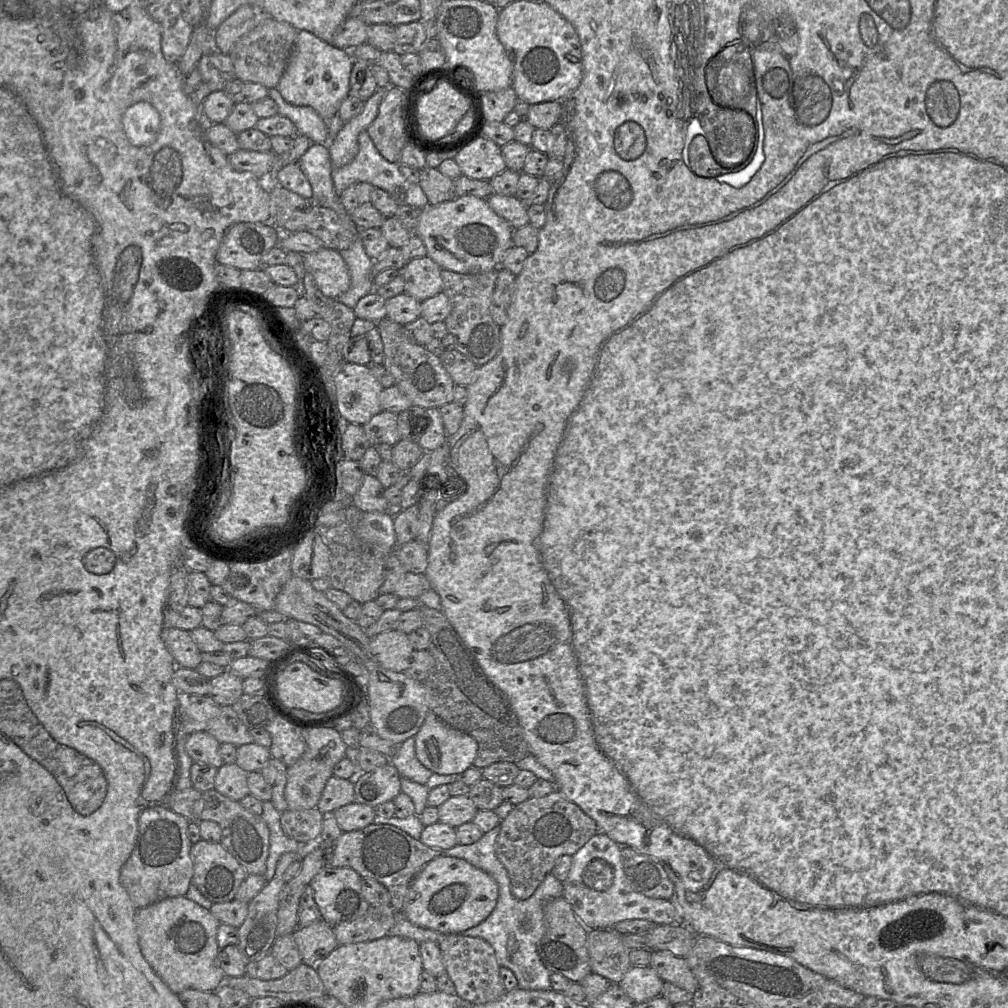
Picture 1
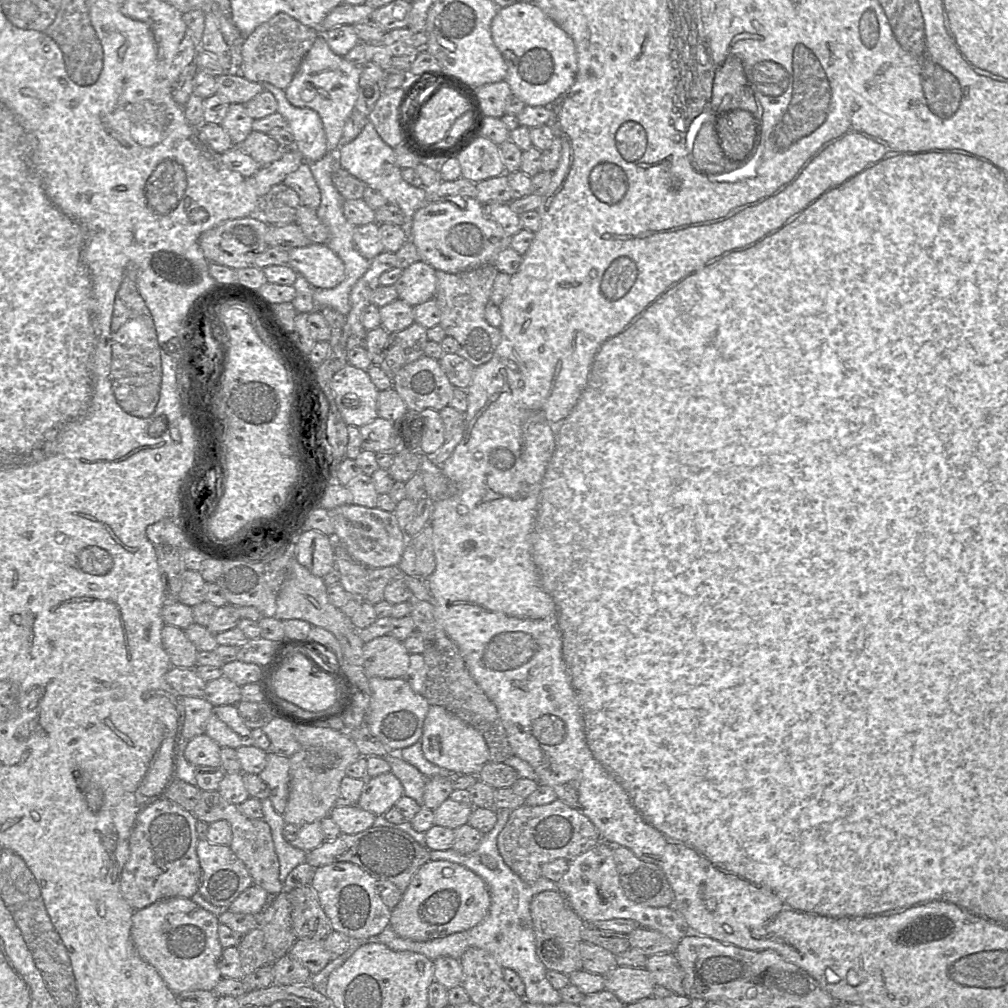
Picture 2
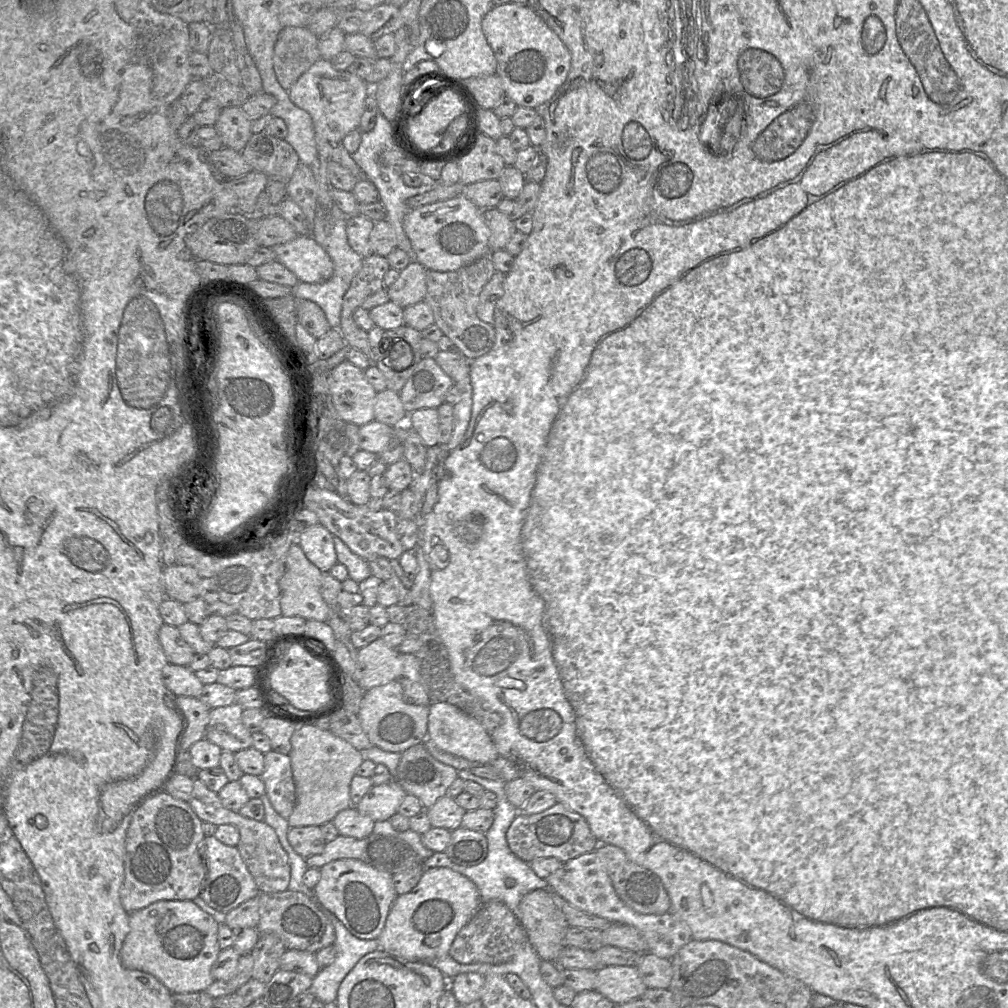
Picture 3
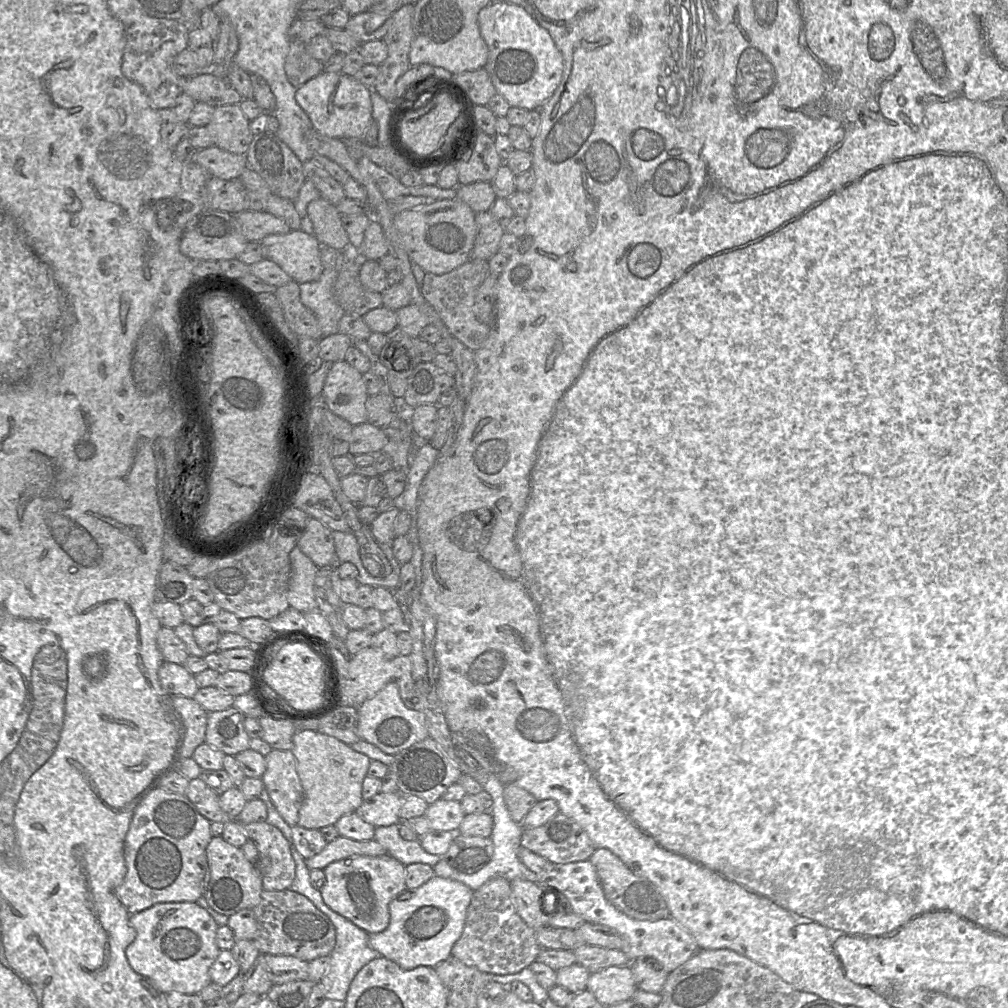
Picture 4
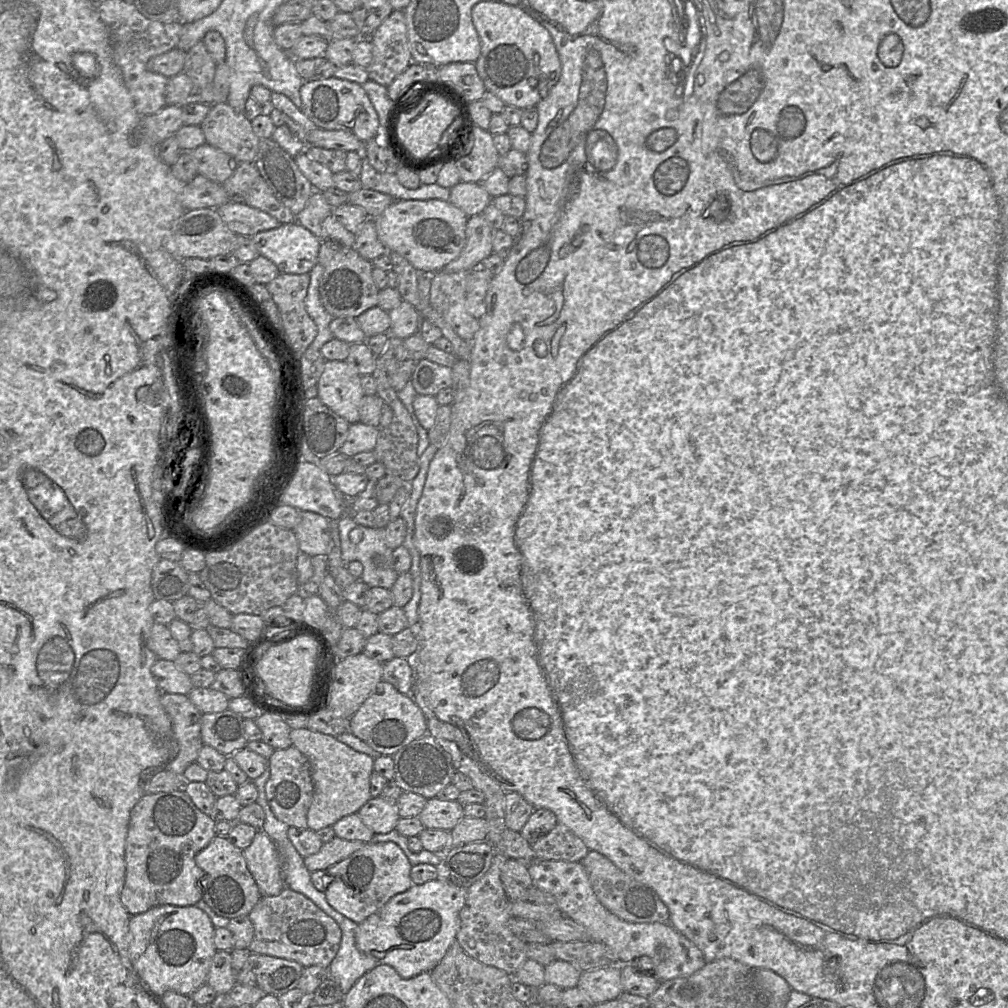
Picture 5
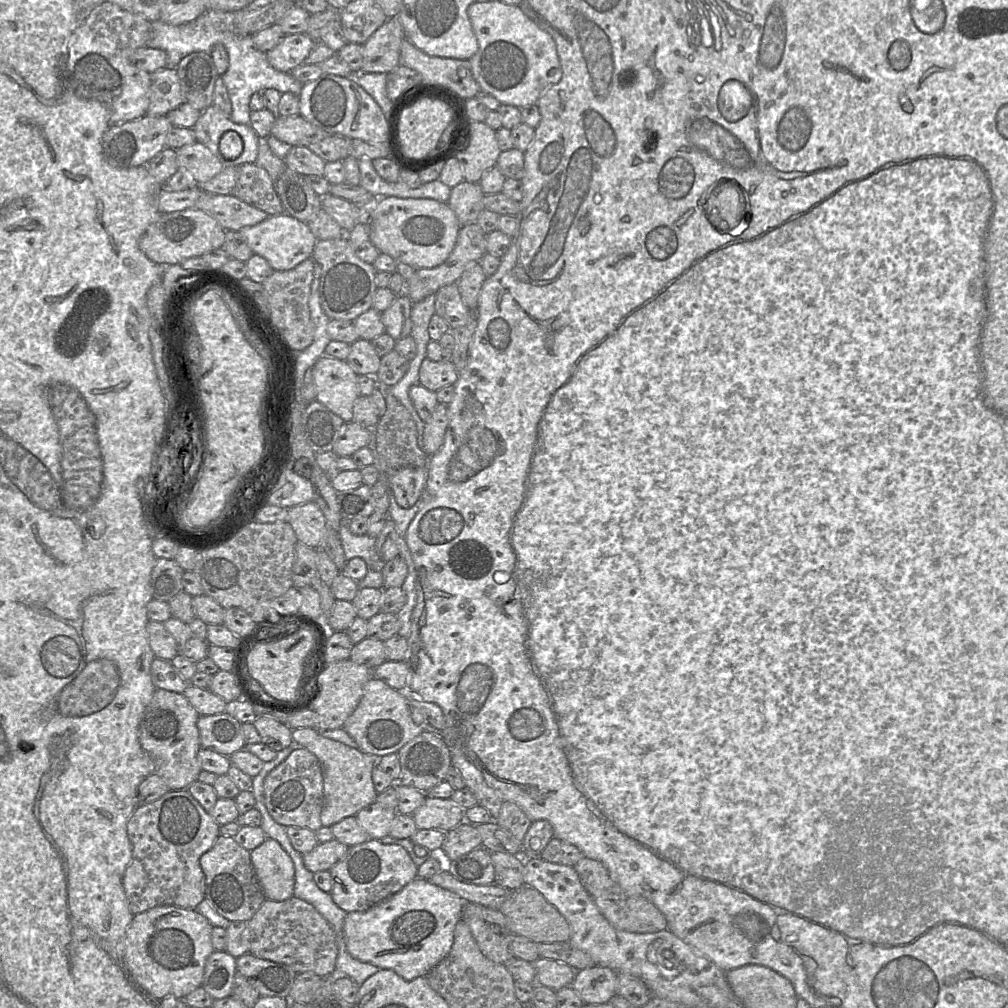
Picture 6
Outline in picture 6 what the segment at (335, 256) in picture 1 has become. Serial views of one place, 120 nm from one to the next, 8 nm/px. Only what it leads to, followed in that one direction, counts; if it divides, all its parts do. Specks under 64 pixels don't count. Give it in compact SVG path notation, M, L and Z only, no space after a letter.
M285 213L271 215L259 224L243 227L239 232L253 253L266 259L274 271L291 270L311 258L318 241L307 223Z

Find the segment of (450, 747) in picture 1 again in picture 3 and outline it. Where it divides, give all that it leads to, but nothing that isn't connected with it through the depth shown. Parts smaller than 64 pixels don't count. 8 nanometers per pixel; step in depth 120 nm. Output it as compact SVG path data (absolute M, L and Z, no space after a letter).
M446 702L429 705L426 741L444 752L471 762L491 764L499 756L491 736L485 728L476 719Z

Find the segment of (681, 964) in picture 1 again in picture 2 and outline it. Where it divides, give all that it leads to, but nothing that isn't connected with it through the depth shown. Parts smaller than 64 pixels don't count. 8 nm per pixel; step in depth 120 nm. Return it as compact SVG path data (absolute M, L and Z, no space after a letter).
M658 953L649 956L645 968L656 985L686 996L683 987L683 971L674 953Z

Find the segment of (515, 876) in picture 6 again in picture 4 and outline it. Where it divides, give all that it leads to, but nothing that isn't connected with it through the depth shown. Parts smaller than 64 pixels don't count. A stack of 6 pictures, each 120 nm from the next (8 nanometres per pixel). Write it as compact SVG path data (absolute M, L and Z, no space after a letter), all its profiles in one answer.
M525 879L510 882L515 909L524 922L537 930L548 925L548 915L541 908L542 886Z

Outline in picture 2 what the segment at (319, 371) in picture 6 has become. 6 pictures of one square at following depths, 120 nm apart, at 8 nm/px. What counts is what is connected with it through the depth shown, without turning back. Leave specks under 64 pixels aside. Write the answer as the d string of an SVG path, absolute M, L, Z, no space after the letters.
M346 364L333 376L331 388L340 415L347 425L360 428L379 417L379 390L367 370Z

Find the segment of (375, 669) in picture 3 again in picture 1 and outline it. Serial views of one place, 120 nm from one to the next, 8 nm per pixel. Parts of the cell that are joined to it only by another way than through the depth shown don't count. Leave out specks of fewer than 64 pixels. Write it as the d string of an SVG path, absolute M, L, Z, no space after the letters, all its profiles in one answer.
M396 629L371 638L370 650L383 668L394 672L404 672L414 651L408 635Z

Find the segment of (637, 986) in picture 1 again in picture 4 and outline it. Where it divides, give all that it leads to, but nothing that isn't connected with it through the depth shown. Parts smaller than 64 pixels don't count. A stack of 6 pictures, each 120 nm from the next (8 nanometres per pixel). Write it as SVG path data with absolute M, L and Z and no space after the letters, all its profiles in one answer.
M625 965L592 973L587 990L605 1007L631 999L637 987L630 966Z

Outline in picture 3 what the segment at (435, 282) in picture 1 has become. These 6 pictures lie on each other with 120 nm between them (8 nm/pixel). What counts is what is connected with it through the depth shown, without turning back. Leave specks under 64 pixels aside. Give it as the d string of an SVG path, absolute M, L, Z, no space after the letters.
M412 261L387 288L390 301L402 308L424 301L427 292L427 271L419 262Z

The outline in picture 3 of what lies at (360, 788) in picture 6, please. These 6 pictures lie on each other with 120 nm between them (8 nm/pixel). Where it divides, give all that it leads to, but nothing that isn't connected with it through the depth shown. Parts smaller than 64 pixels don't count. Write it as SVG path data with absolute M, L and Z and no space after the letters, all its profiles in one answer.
M313 725L296 726L291 737L292 776L296 801L287 821L290 827L321 826L351 806L350 783L364 760L361 751L349 742Z

